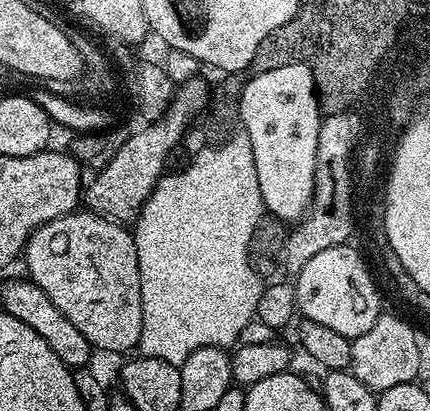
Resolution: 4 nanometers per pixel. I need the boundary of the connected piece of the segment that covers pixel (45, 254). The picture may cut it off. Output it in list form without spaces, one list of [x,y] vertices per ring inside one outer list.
[[[91,211],[67,213],[28,236],[22,261],[28,264],[27,276],[86,335],[93,350],[124,353],[139,346],[142,287],[136,239],[127,224]]]

